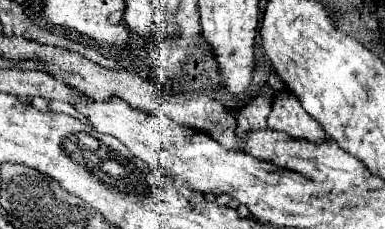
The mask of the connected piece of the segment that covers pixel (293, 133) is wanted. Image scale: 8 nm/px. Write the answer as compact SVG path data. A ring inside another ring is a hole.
M279 94L275 98L267 124L271 130L285 132L293 140L307 140L311 144L321 144L327 140L319 122L315 122L291 94Z

